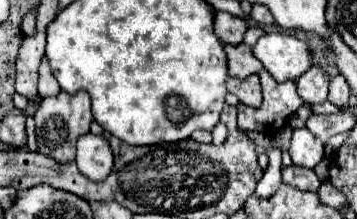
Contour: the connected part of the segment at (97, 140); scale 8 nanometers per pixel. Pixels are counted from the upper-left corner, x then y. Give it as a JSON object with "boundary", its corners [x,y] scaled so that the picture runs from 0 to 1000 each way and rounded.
{"boundary":[[[235,612],[218,630],[213,676],[213,749],[241,813],[286,831],[286,813],[308,804],[308,776],[319,767],[319,712],[291,621]]]}

